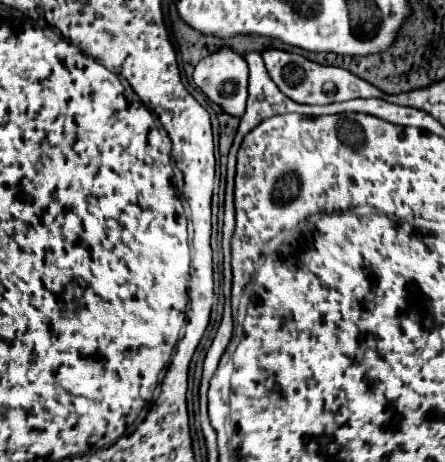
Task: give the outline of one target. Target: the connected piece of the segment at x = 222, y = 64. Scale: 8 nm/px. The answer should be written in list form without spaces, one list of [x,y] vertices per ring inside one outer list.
[[[219,50],[197,64],[193,82],[229,116],[241,118],[247,102],[247,62],[233,50]]]

